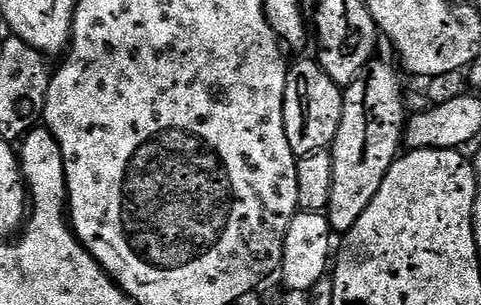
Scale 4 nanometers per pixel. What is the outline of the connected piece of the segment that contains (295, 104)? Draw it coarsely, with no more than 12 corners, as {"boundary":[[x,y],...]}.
{"boundary":[[316,60],[288,66],[287,143],[298,158],[337,138],[345,94]]}

